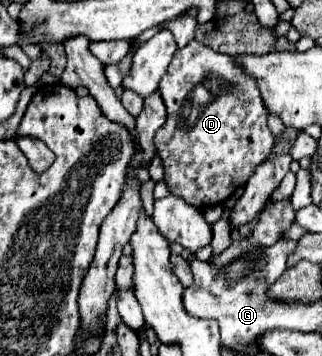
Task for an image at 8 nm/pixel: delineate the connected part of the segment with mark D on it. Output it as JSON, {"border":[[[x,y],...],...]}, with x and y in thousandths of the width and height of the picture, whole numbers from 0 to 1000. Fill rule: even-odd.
{"border":[[[602,112],[540,146],[522,202],[497,225],[491,258],[516,292],[522,331],[516,348],[484,365],[478,416],[484,438],[503,444],[509,511],[522,517],[522,534],[540,551],[559,551],[565,562],[590,567],[615,590],[689,573],[727,545],[739,522],[758,522],[770,511],[795,466],[832,444],[851,410],[851,382],[826,348],[832,309],[814,287],[814,270],[801,264],[801,236],[789,230],[789,219],[770,219],[770,208],[758,208],[720,163],[708,163],[702,152],[677,152]],[[609,242],[634,242],[646,253],[652,275],[640,287],[590,287],[590,270]]]}

